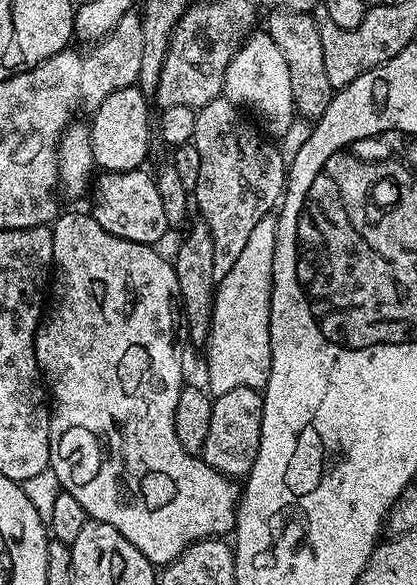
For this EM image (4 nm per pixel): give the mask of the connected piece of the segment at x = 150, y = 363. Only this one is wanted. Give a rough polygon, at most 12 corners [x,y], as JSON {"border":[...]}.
{"border":[[51,226],[49,468],[154,567],[236,527],[189,454],[173,263]]}

